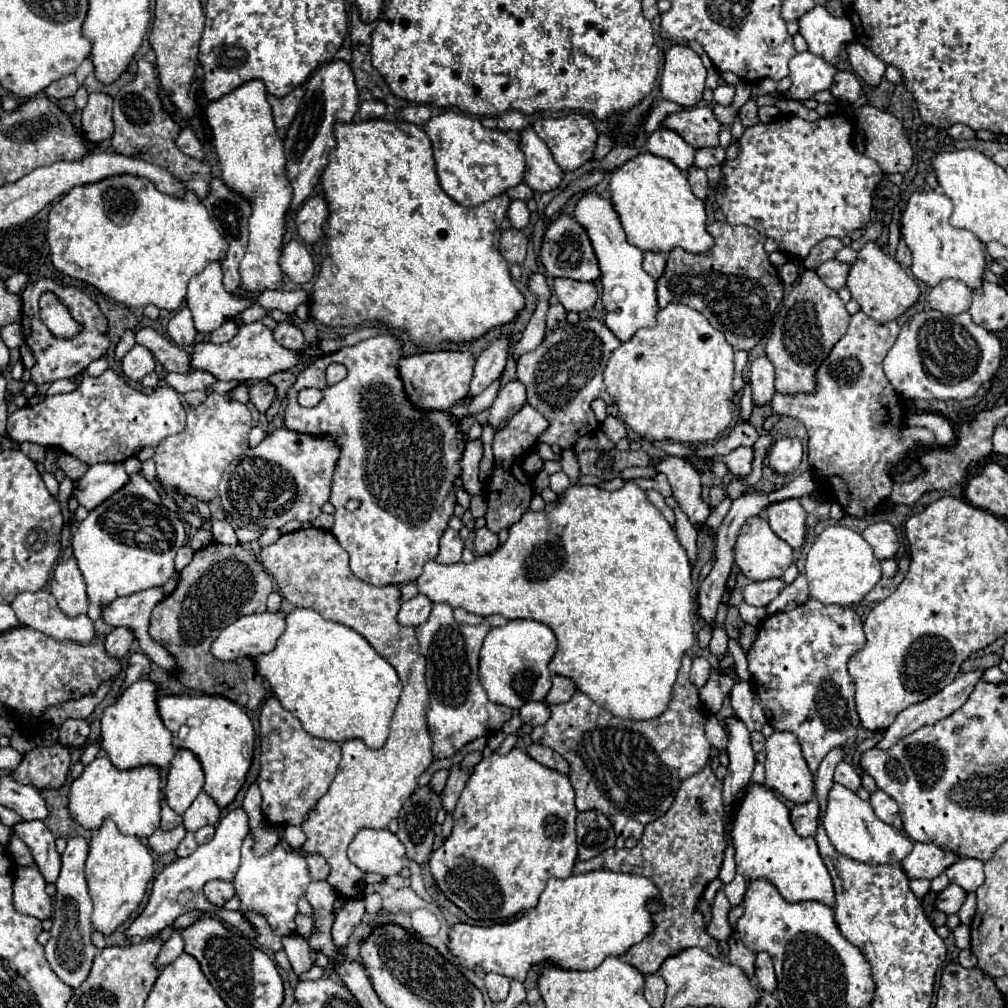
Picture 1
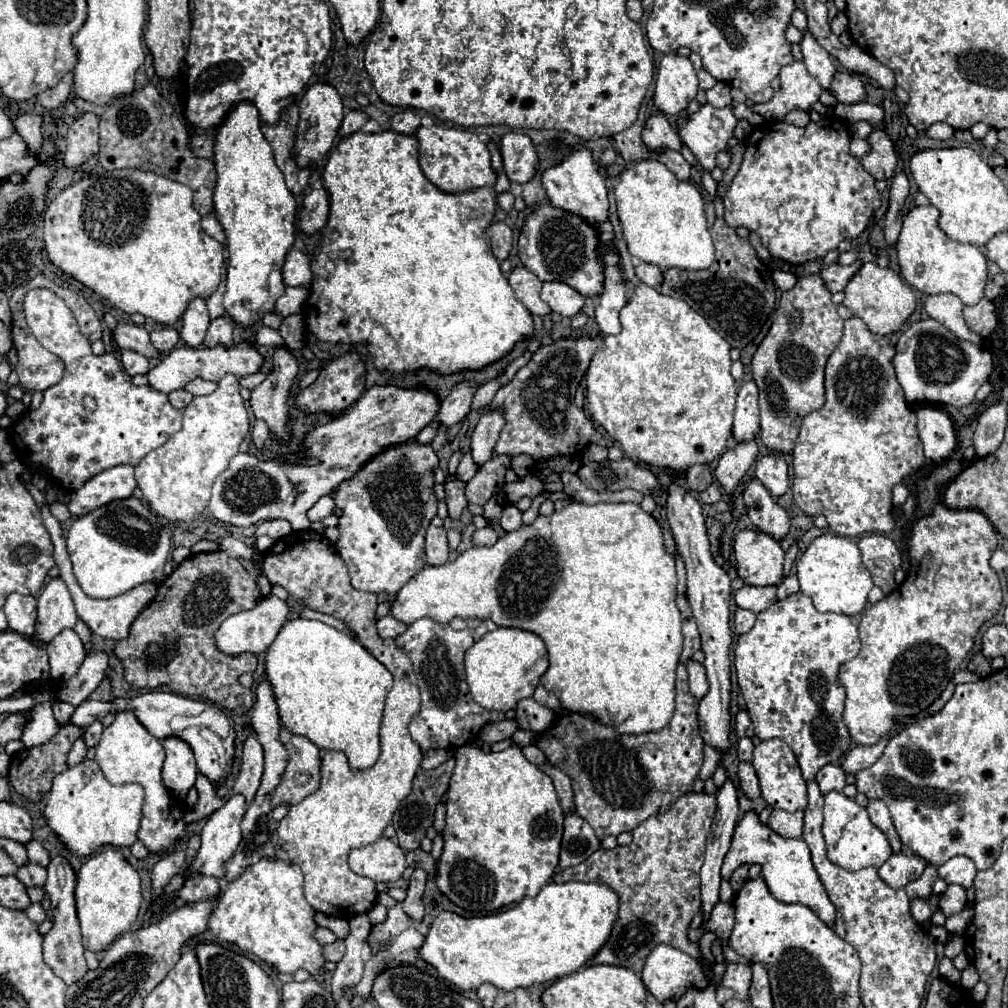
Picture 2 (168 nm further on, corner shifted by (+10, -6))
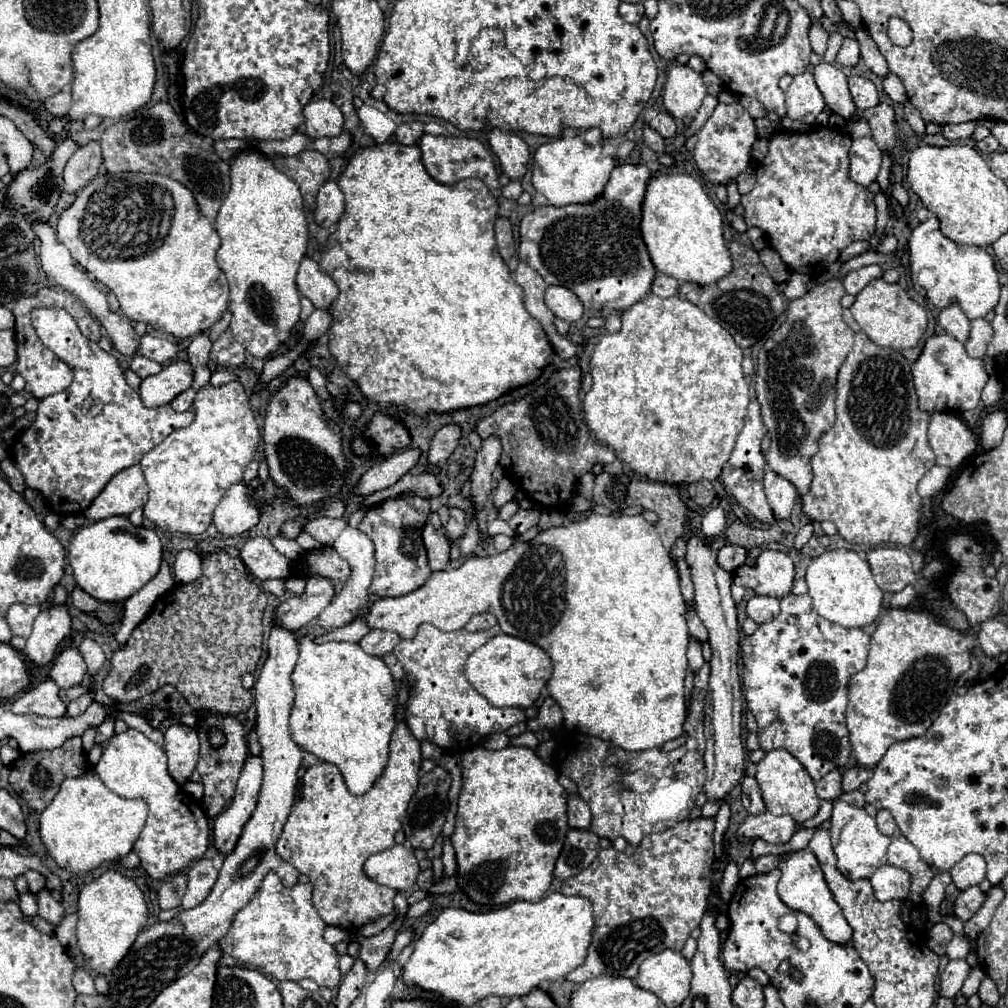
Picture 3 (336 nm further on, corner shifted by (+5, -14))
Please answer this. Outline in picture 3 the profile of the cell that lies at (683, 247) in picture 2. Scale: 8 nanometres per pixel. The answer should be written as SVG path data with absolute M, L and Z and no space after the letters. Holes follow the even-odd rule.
M658 174L650 180L642 204L642 238L646 240L656 270L666 276L674 276L680 282L714 284L732 272L732 256L724 240L722 212L704 192L700 180L688 174Z

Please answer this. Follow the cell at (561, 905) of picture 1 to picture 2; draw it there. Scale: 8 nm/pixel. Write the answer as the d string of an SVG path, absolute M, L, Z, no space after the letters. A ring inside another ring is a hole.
M549 882L541 888L535 898L525 898L513 908L507 908L493 916L483 918L461 918L451 912L441 912L419 954L431 966L437 968L438 976L449 984L455 984L462 991L478 989L483 982L489 982L501 990L527 988L535 982L549 982L577 972L593 960L593 956L609 940L613 924L619 918L619 894L601 882Z

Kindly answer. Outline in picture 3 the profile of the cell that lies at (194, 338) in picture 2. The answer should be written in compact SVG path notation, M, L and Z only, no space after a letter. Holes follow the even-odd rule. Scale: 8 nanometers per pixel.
M200 334L196 336L190 346L188 346L188 362L194 370L194 380L192 380L192 388L198 390L202 386L208 384L210 380L210 368L208 368L208 354L210 354L210 348L212 348L212 342L206 334Z

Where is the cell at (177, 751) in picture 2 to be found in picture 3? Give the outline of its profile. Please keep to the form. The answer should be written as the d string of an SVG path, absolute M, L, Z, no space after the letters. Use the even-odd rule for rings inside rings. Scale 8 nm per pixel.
M170 724L164 732L164 752L168 754L168 770L172 778L182 784L190 778L198 762L198 736L196 730L186 724Z

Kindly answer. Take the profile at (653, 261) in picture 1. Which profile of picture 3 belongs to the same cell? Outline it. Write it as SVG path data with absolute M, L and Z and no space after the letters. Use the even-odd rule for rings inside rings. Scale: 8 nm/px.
M658 274L652 284L652 294L660 296L660 298L670 298L670 296L678 294L678 288L680 288L680 282L676 278L666 276L666 274Z

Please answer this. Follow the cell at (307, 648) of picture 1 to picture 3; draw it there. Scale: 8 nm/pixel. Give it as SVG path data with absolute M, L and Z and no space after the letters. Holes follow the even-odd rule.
M304 636L300 642L300 656L292 672L294 682L294 708L290 714L292 740L316 758L336 764L344 776L348 790L354 796L366 794L388 762L390 736L396 728L396 688L392 674L382 658L366 654L354 642L326 642L316 644L314 636Z

